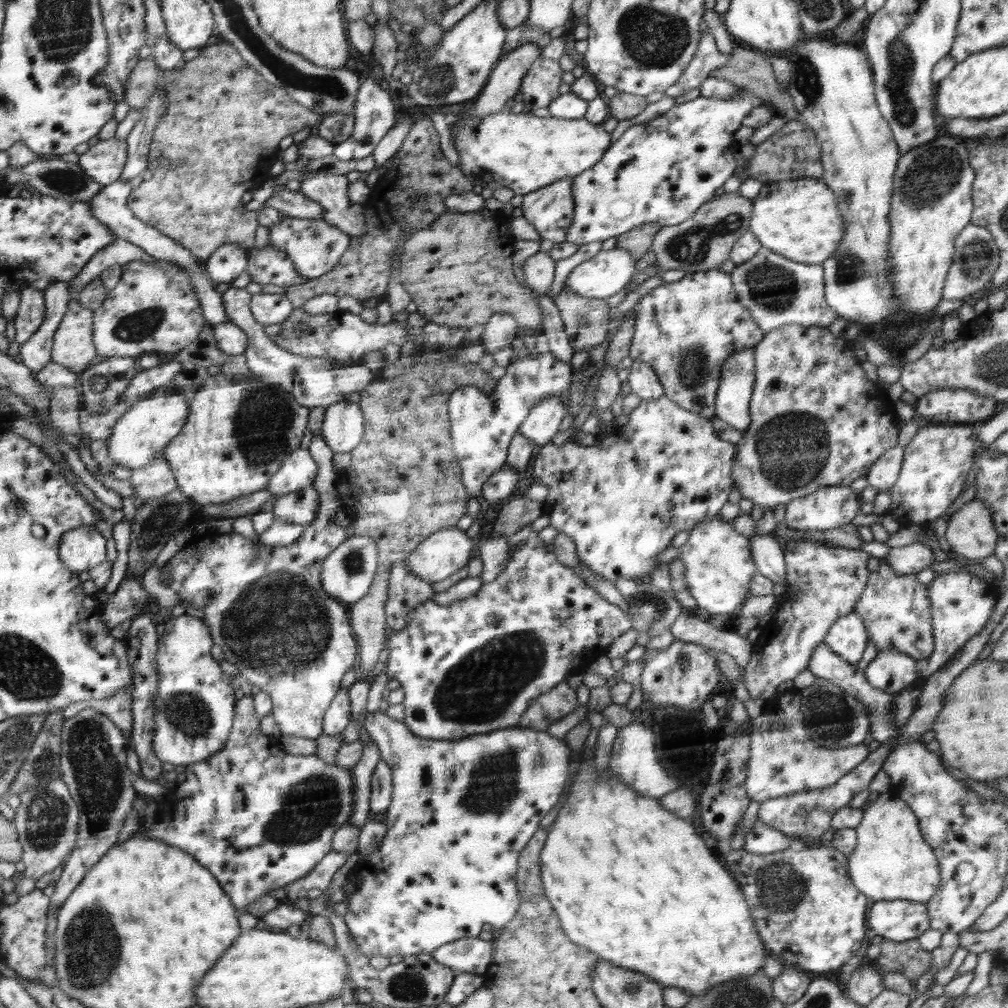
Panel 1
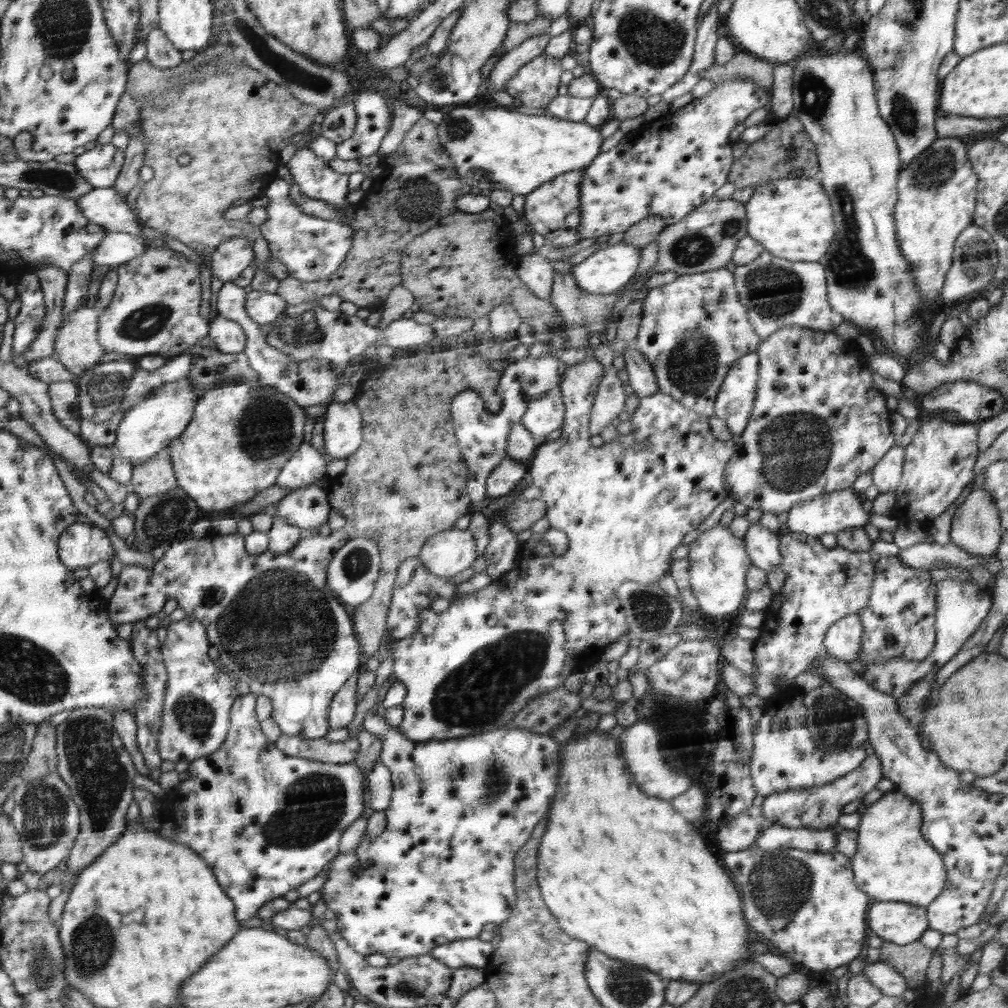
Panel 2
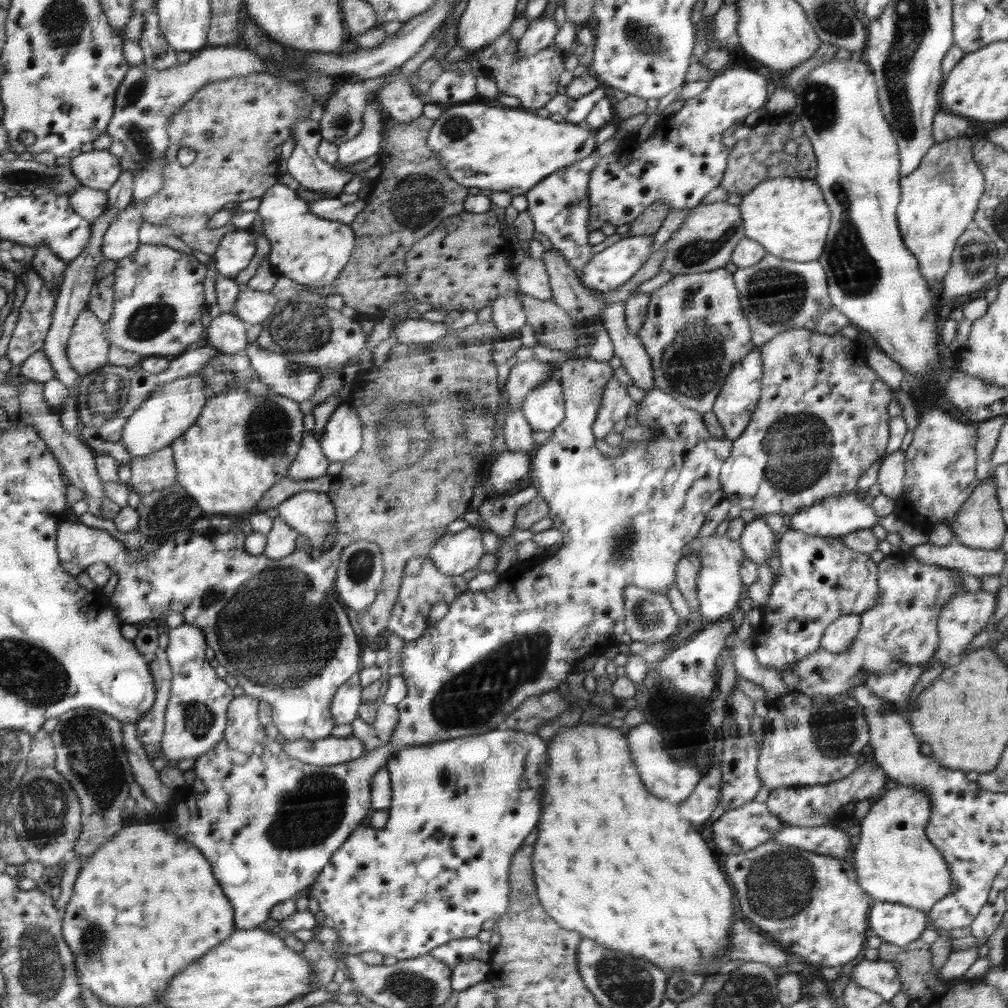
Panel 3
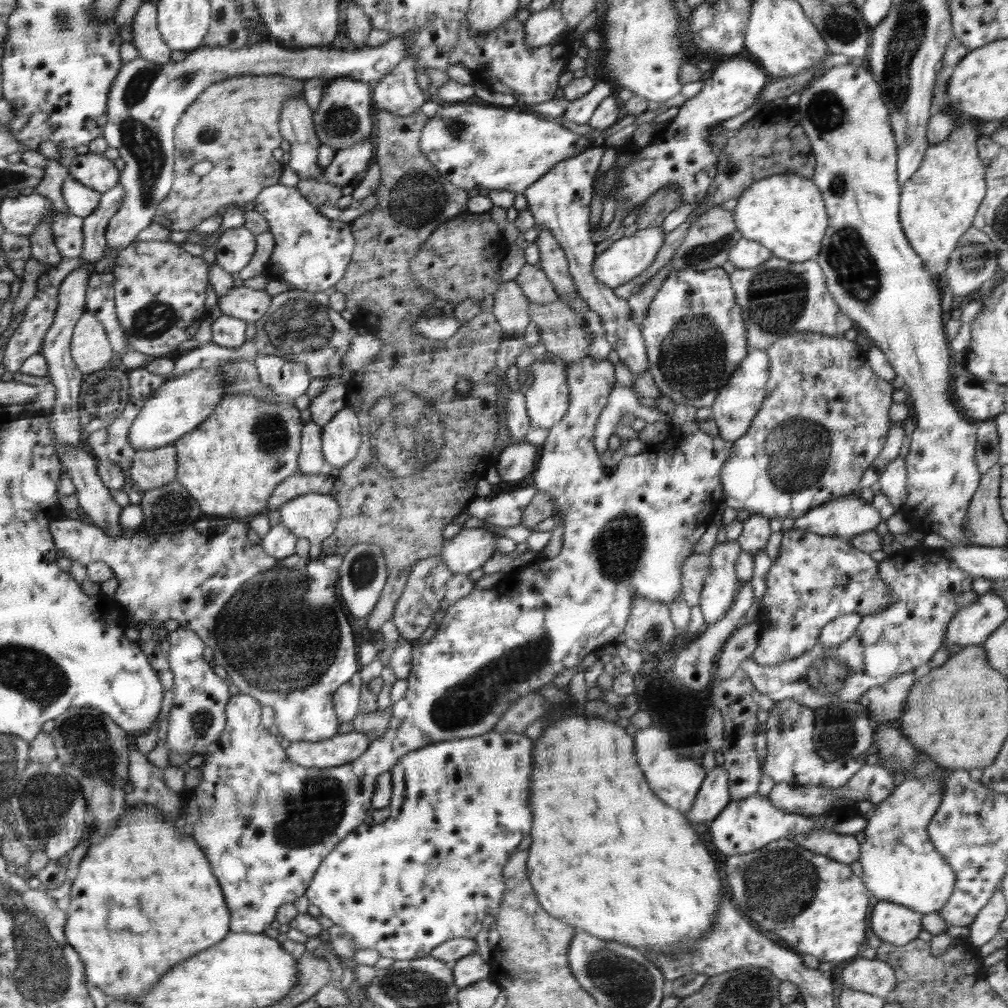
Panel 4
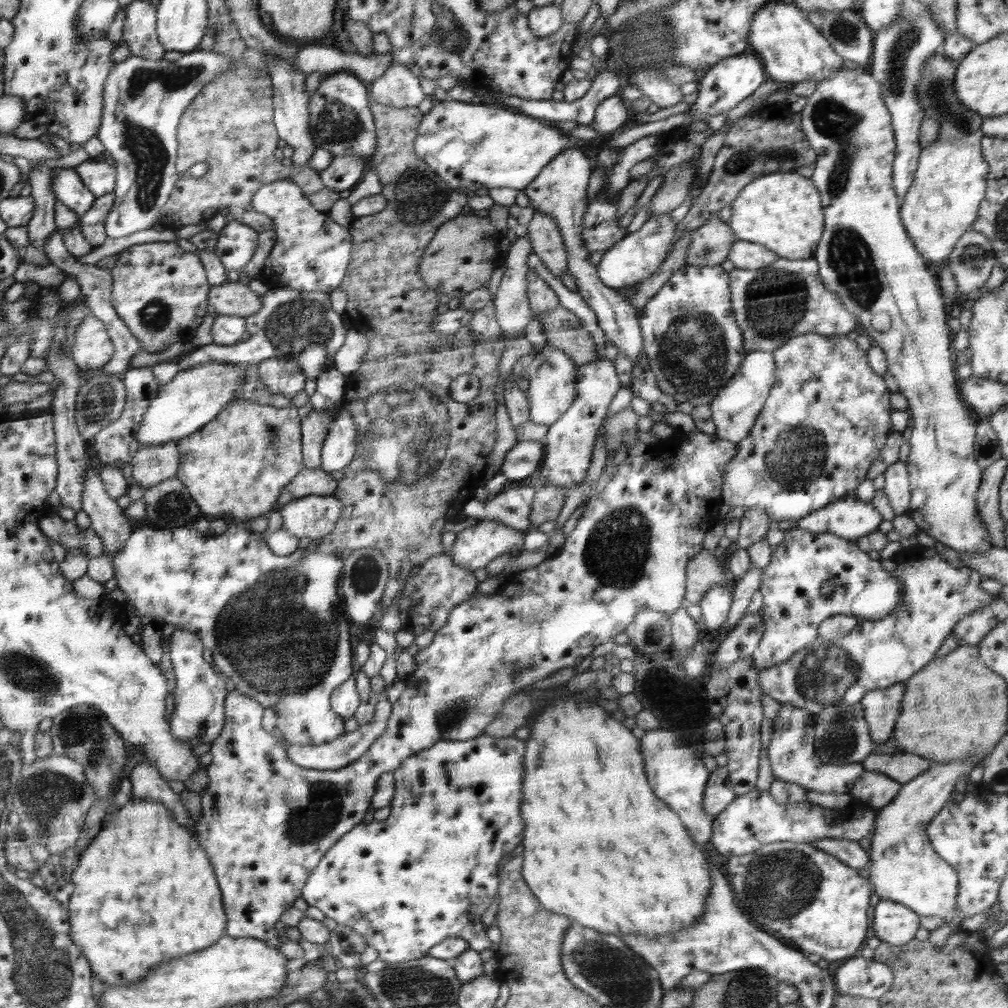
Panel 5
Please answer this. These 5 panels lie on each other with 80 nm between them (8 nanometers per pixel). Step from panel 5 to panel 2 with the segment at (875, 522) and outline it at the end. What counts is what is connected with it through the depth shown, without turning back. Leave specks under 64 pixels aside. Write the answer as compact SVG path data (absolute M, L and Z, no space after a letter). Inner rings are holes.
M852 487L838 492L829 492L822 496L816 496L812 500L795 504L788 511L786 526L791 532L800 532L818 538L827 533L836 535L836 533L848 528L864 528L868 525L868 518L871 517L871 512L864 510L862 504Z

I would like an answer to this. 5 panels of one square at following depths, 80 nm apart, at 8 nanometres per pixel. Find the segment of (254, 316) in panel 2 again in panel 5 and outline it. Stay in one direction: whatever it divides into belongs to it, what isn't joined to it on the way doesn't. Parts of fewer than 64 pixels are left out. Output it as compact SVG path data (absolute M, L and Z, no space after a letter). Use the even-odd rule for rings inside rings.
M240 281L214 286L209 292L210 304L219 315L250 316L261 310L264 296L254 293L248 285Z

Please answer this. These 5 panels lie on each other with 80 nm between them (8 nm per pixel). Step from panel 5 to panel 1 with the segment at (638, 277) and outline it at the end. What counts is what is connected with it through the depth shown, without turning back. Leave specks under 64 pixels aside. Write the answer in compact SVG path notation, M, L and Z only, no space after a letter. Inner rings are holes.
M600 249L566 277L566 289L586 298L607 299L628 284L636 271L635 263L628 249Z

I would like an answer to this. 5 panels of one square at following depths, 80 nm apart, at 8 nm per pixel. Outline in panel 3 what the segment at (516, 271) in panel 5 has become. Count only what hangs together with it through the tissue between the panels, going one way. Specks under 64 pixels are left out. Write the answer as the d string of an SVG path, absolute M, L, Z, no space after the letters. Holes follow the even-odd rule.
M515 290L506 291L492 305L492 322L500 332L500 338L518 336L527 323L521 298Z

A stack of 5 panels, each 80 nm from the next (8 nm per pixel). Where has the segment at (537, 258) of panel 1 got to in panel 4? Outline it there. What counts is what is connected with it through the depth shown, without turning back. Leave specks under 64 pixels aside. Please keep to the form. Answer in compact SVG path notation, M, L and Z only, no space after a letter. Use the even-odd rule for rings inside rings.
M525 264L515 281L520 285L529 302L550 304L559 300L552 281L541 269L540 264Z

